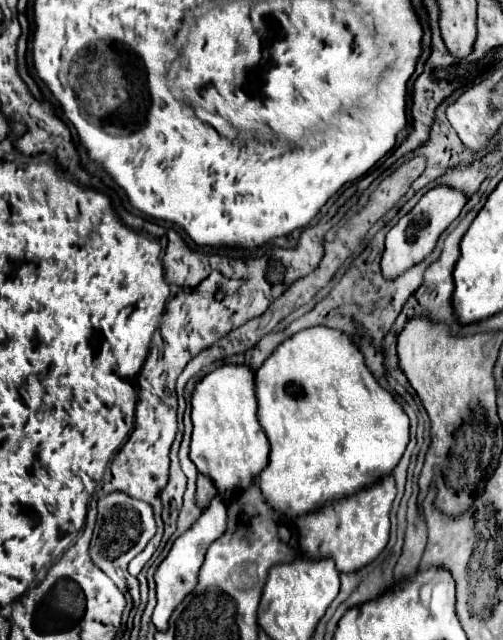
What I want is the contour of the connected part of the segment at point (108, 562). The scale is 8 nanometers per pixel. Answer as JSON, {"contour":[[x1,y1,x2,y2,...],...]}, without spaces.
{"contour":[[111,491,107,495,103,495,97,503,97,523,93,529,93,539,91,539,91,559,93,563,107,573,107,577,113,579,113,583,119,587,119,591,127,597,127,607,133,609,133,601,131,595,127,591,127,583,125,583,125,573,127,573,127,565,129,561,143,551,143,547,149,543,149,539,155,535,157,525,155,525,155,513,153,507,141,499,135,499,123,491]]}

